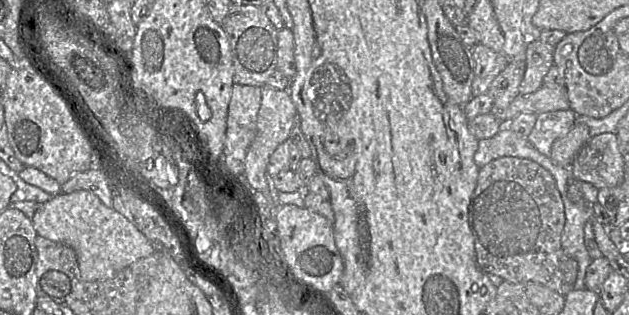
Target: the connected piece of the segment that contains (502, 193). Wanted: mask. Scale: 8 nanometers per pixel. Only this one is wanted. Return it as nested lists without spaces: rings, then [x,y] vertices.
[[[501,157],[494,159],[481,167],[478,174],[477,184],[468,206],[468,220],[474,238],[475,259],[480,269],[485,273],[497,275],[506,282],[538,283],[564,296],[572,290],[575,290],[574,283],[577,279],[578,262],[574,258],[568,256],[563,251],[561,245],[561,235],[565,225],[564,203],[554,178],[548,170],[538,163],[530,159],[519,157]]]

